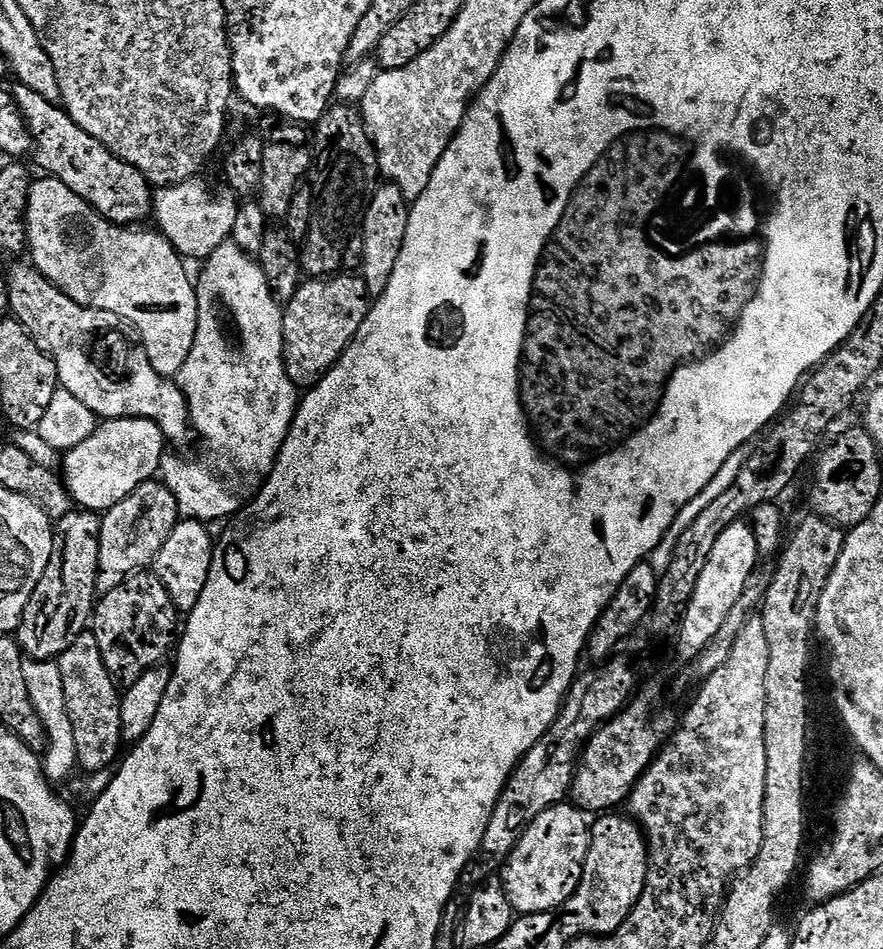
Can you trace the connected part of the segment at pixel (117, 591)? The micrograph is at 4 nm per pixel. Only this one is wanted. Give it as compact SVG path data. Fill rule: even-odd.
M145 570L123 577L114 590L99 597L90 621L90 631L98 642L108 673L117 681L131 682L146 670L163 665L167 656L169 659L178 632L176 619L178 613L166 586L162 586L155 574Z

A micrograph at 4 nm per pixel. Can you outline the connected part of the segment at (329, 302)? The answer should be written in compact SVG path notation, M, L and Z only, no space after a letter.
M358 274L308 278L284 308L284 365L297 389L314 387L340 360L358 334L370 307L366 282Z

